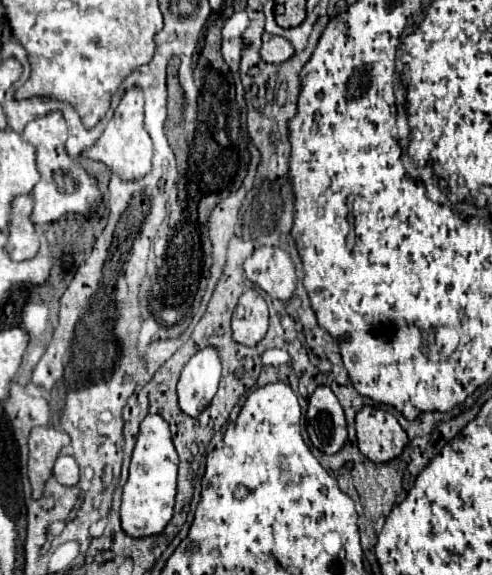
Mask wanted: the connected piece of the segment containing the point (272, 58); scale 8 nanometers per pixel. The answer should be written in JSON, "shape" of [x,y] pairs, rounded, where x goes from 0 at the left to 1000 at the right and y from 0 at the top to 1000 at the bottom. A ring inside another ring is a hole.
{"shape":[[[535,59],[535,80],[530,80],[530,101],[547,111],[567,111],[587,104],[600,94],[596,80],[571,66],[571,63],[555,63],[555,59]]]}

